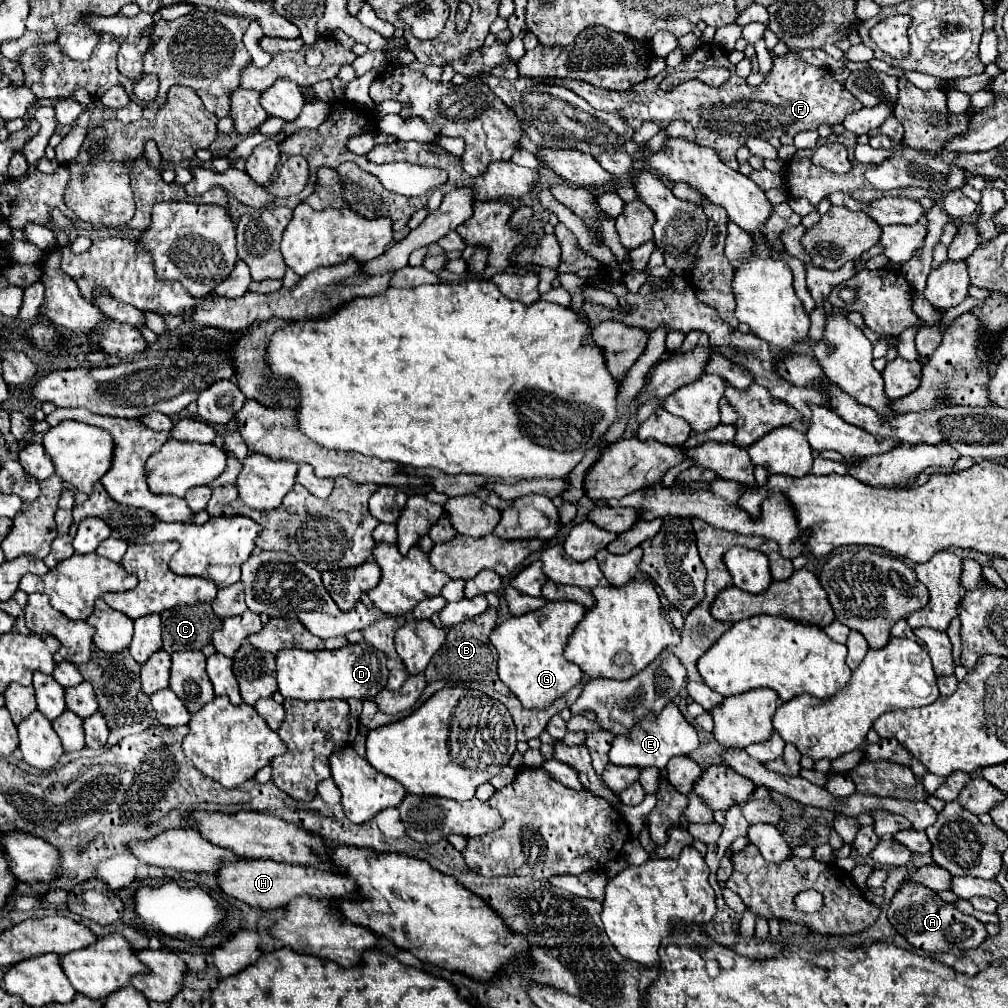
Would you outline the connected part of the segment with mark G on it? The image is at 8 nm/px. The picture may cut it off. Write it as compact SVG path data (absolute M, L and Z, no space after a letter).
M568 600L548 602L544 608L540 608L536 612L528 612L524 616L512 616L492 630L490 642L494 644L494 648L498 652L498 676L510 688L510 692L520 700L520 704L524 708L528 708L528 710L548 708L580 682L582 672L580 672L580 668L576 668L576 664L572 664L564 658L564 648L566 648L568 638L572 636L574 628L578 626L578 622L584 618L584 612L586 612L586 608L576 602L568 602Z

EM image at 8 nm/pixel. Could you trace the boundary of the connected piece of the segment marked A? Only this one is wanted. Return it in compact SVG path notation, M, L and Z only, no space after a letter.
M904 882L892 898L888 920L914 948L926 952L966 952L978 948L978 944L988 936L980 920L958 912L952 904L938 900L930 888L912 882Z

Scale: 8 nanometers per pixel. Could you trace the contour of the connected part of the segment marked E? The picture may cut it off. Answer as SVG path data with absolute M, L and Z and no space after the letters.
M670 702L658 716L646 716L638 722L638 726L628 736L616 736L612 748L608 752L610 764L616 766L636 766L636 768L666 768L668 760L674 756L688 756L692 750L698 748L698 734L680 714L678 706Z

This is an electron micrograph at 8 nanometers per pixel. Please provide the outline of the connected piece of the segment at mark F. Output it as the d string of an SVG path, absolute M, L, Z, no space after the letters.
M796 52L778 56L774 60L770 78L758 88L748 86L746 80L734 72L734 66L730 62L720 62L718 66L724 66L732 72L728 82L720 88L712 88L692 80L684 82L672 92L662 92L658 88L658 78L636 84L634 92L610 92L604 88L594 88L580 80L552 80L552 84L566 84L566 88L582 96L596 110L620 112L620 116L624 116L624 120L628 120L634 130L638 130L642 122L656 122L664 130L672 120L686 120L696 132L696 144L716 150L720 160L734 170L738 170L736 150L744 146L744 142L752 136L768 140L772 136L780 138L784 134L794 136L800 130L818 130L820 124L844 122L850 112L860 108L860 102L856 102L826 68L806 64Z

